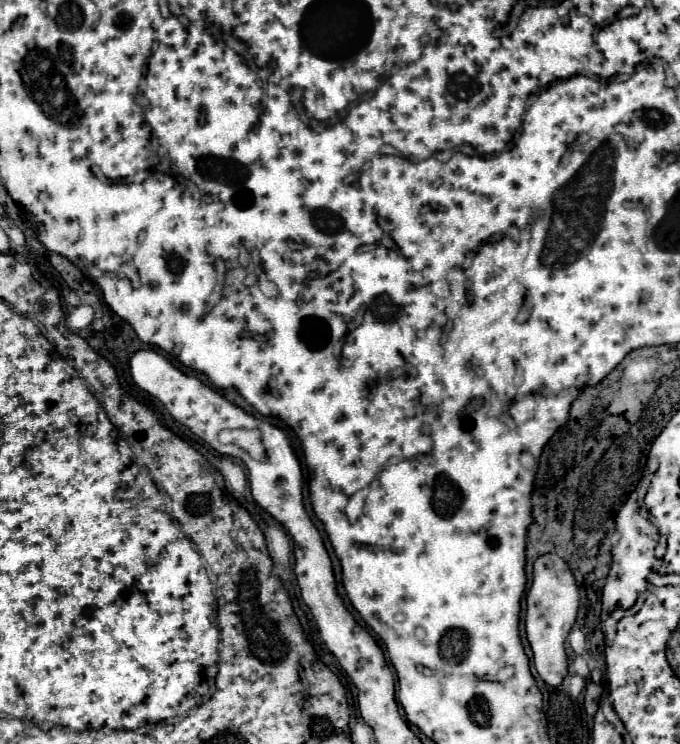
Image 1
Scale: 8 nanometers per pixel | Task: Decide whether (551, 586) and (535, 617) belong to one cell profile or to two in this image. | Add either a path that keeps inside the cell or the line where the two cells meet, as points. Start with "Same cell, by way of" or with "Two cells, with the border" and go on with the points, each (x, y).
Same cell, by way of (546, 601)

